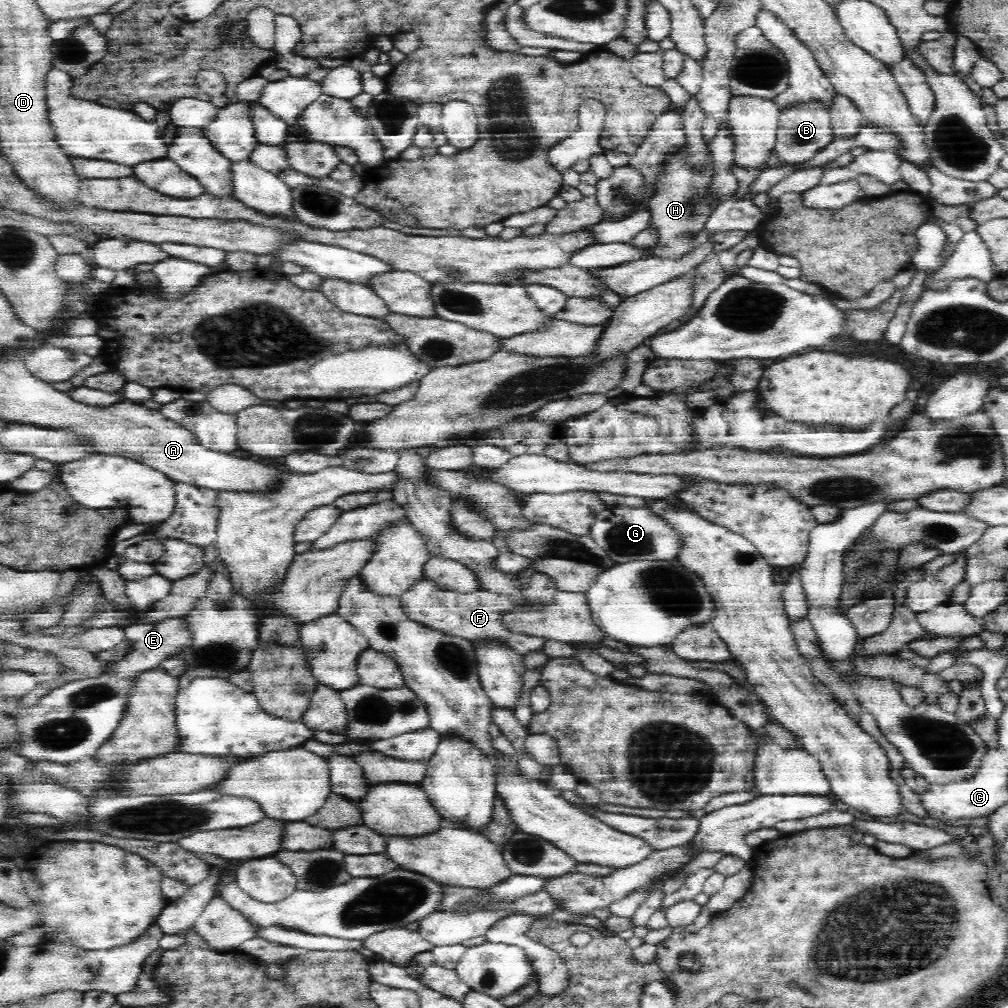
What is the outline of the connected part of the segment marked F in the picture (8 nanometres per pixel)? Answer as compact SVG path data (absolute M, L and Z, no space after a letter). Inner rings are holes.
M426 579L419 580L414 587L400 598L400 604L410 620L425 625L433 631L444 633L458 639L482 641L484 639L500 638L516 653L525 655L542 649L546 640L528 635L516 635L500 622L500 612L509 608L509 598L490 591L480 591L478 594L461 595L437 587Z

